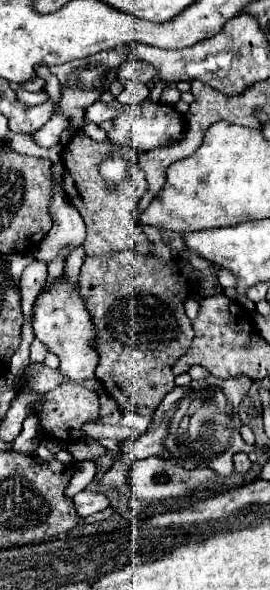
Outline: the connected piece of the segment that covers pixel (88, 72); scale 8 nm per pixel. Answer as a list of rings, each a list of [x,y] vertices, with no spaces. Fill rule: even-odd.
[[[123,45],[119,49],[111,49],[111,51],[101,51],[97,55],[91,57],[83,57],[83,59],[75,59],[69,61],[65,65],[57,65],[51,67],[49,71],[59,79],[61,83],[61,101],[57,103],[57,113],[63,113],[69,119],[69,129],[71,131],[79,131],[81,123],[85,121],[85,111],[91,103],[97,103],[101,99],[101,95],[105,91],[109,91],[109,85],[115,81],[115,71],[117,67],[129,57],[129,45]]]

